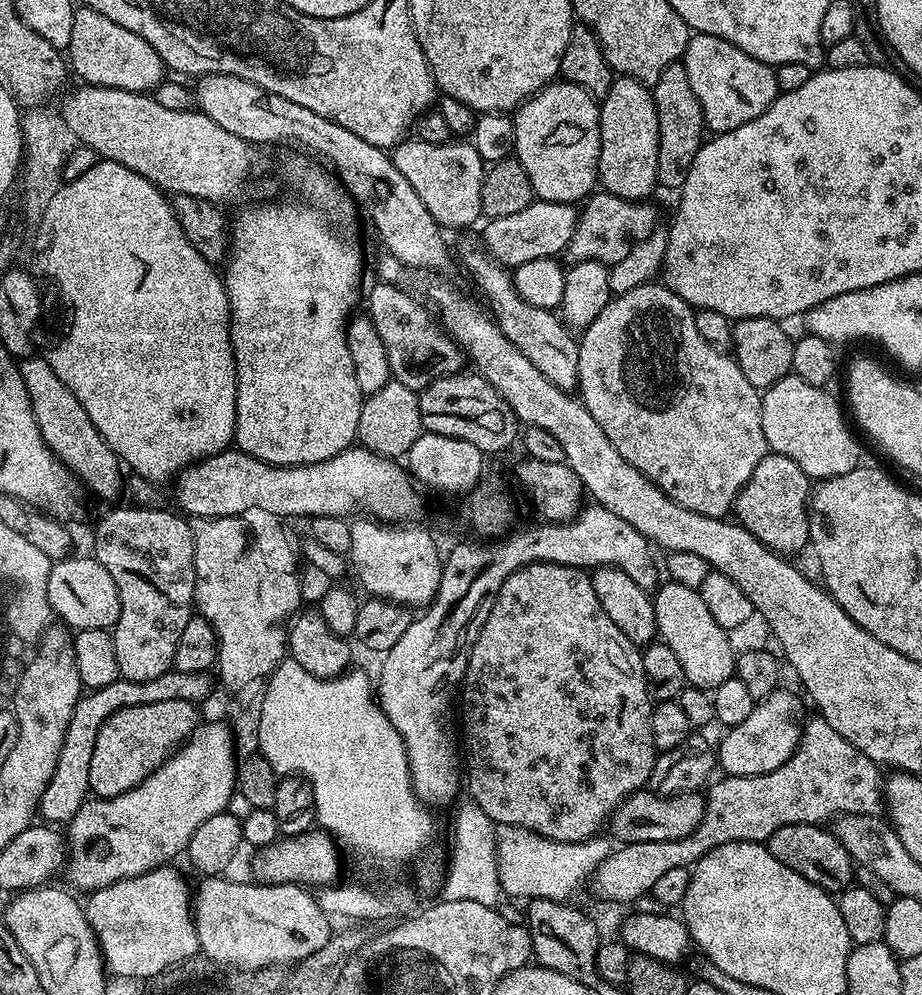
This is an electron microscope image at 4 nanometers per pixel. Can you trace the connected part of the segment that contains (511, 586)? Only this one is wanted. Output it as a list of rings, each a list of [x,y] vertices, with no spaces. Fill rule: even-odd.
[[[528,564],[524,568],[519,568],[514,574],[510,574],[510,578],[506,578],[506,582],[502,586],[502,590],[496,596],[496,601],[492,603],[490,614],[486,618],[486,622],[482,626],[482,630],[478,634],[478,638],[473,642],[472,649],[468,655],[468,665],[464,671],[464,682],[458,692],[458,712],[464,715],[464,728],[462,724],[462,764],[466,769],[466,792],[469,792],[471,803],[476,804],[485,814],[491,818],[492,823],[499,825],[508,825],[510,827],[522,827],[528,831],[537,832],[547,839],[553,839],[554,842],[562,843],[582,843],[586,839],[597,835],[612,819],[612,811],[617,808],[621,802],[628,796],[633,796],[635,792],[641,791],[647,785],[650,774],[654,770],[654,762],[658,755],[654,746],[654,734],[650,726],[650,717],[652,716],[653,705],[650,703],[648,695],[648,687],[644,681],[644,671],[642,670],[642,662],[640,661],[642,652],[637,645],[630,642],[630,638],[626,638],[626,634],[622,634],[622,630],[618,630],[618,626],[614,626],[613,620],[606,615],[606,610],[602,610],[602,602],[598,602],[598,594],[594,594],[594,586],[592,585],[592,577],[583,568],[571,568],[565,564]]]

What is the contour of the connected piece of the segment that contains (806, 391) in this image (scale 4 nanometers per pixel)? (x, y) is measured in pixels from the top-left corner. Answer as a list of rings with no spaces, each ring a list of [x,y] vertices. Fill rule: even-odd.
[[[789,374],[763,389],[760,397],[762,430],[769,449],[798,462],[800,469],[816,480],[846,474],[861,463],[860,448],[840,413],[839,402],[830,393]]]

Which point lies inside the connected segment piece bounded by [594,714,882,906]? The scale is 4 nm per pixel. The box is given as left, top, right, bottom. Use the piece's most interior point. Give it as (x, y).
(827, 776)

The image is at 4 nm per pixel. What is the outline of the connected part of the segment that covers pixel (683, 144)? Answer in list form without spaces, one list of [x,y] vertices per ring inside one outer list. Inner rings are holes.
[[[683,62],[668,64],[658,74],[658,82],[651,85],[654,110],[658,110],[658,174],[657,185],[661,189],[679,190],[686,182],[688,167],[694,162],[696,151],[700,149],[706,136],[704,115],[694,89],[690,87],[690,77]]]

